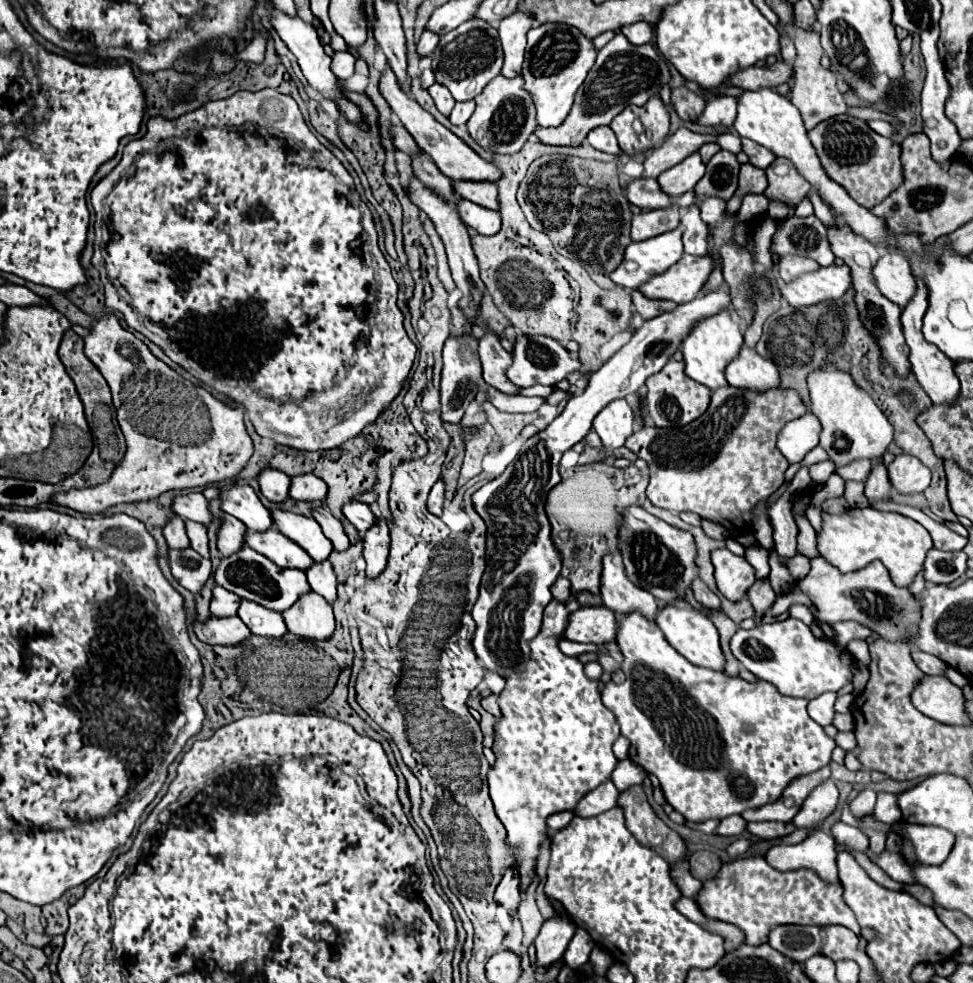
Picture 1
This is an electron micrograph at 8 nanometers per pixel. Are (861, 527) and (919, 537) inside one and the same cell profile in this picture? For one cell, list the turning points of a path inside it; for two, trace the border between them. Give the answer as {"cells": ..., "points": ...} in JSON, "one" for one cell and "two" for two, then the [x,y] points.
{"cells":"one","points":[[896,536]]}

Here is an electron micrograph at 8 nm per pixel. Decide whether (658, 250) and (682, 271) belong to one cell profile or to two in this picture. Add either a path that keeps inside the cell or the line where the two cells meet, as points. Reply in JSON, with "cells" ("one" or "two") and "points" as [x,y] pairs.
{"cells":"two","points":[[639,289],[640,285],[645,284],[652,277],[660,276],[671,268],[673,264],[677,264],[686,253]]}

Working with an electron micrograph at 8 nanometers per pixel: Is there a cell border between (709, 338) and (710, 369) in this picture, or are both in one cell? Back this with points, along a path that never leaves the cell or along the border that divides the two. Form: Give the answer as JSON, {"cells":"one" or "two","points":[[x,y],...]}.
{"cells":"one","points":[[712,354]]}

